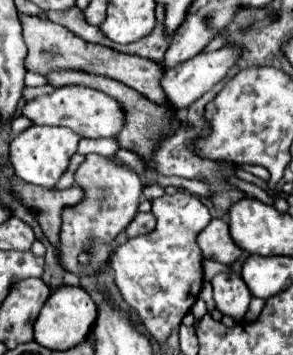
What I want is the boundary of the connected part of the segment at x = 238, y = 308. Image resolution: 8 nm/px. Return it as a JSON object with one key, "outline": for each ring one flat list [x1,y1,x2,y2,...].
{"outline":[[234,272,216,274,212,278,212,286,214,286,216,308,224,316,230,316,236,322,240,322,244,318,244,314,248,312,248,306,252,300,252,294,248,292,244,280]]}

